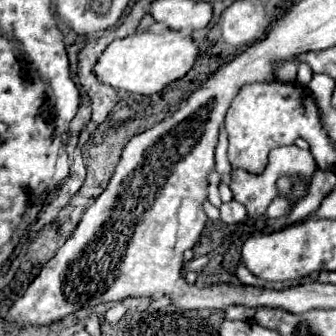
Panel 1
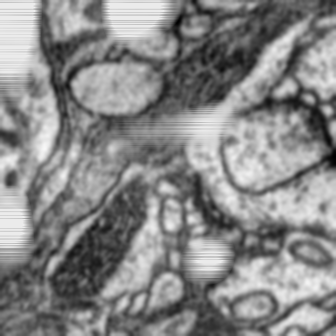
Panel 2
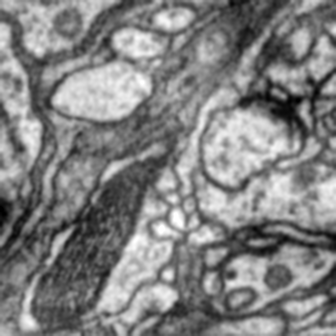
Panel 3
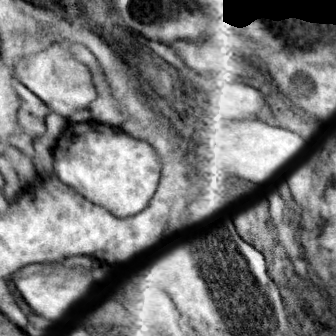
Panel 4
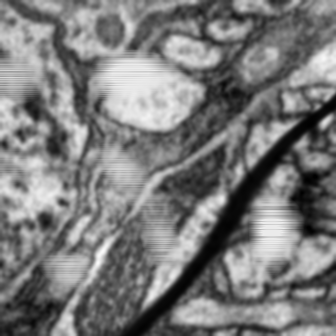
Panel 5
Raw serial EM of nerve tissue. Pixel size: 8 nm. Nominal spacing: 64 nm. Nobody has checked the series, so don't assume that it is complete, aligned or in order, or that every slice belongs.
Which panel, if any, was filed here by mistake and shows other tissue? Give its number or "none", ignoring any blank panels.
none

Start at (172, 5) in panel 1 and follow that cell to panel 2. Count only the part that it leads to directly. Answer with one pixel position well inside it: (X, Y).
(154, 44)

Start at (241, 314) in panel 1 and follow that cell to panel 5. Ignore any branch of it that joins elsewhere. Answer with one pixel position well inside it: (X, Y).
(228, 335)

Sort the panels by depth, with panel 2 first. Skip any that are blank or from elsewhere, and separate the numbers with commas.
2, 4, 3, 5, 1

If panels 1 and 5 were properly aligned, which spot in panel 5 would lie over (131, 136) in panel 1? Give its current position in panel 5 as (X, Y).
(147, 175)

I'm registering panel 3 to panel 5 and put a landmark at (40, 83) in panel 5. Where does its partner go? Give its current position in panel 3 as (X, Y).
(2, 85)

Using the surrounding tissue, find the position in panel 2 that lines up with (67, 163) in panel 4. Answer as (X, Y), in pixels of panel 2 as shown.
(313, 148)

